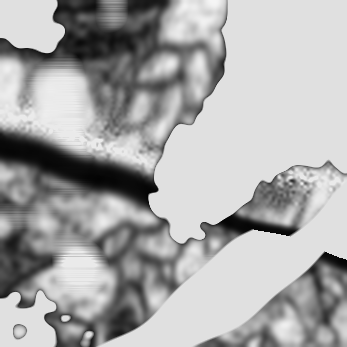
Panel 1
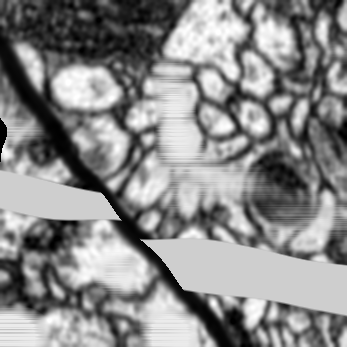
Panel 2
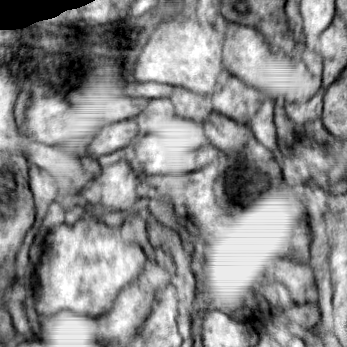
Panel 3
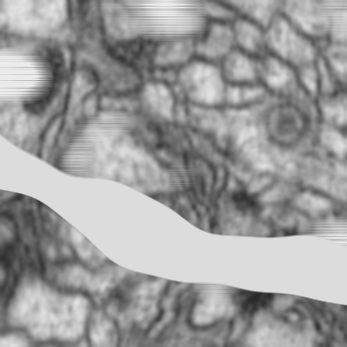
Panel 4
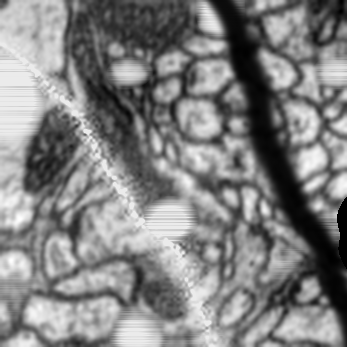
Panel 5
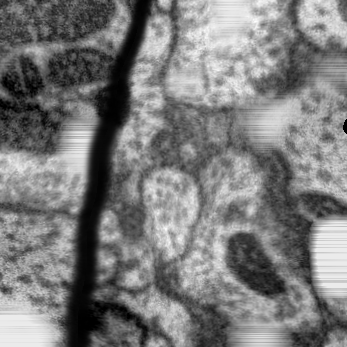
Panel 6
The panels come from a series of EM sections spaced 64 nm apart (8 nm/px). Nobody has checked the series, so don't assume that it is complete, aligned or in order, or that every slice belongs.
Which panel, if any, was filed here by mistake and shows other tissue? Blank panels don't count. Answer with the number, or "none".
6

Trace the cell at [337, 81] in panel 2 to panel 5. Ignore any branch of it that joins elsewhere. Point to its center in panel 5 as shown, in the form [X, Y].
[307, 123]

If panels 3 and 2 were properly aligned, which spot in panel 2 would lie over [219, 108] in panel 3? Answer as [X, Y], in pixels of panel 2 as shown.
[254, 95]

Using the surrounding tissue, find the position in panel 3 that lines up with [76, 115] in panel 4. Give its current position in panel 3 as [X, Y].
[45, 225]

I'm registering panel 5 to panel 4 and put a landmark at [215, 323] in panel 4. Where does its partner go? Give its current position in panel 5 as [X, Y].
[241, 323]

